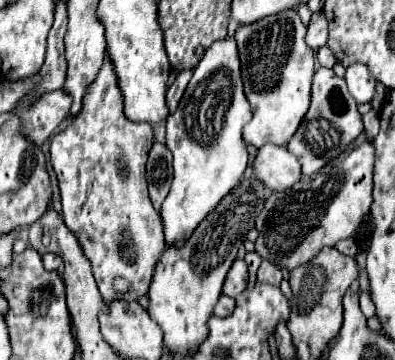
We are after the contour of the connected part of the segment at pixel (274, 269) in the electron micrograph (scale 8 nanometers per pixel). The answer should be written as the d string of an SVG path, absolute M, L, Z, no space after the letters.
M261 261L259 269L257 269L257 279L263 281L263 283L271 283L271 285L277 285L281 283L281 271L277 265L271 265L269 261Z

